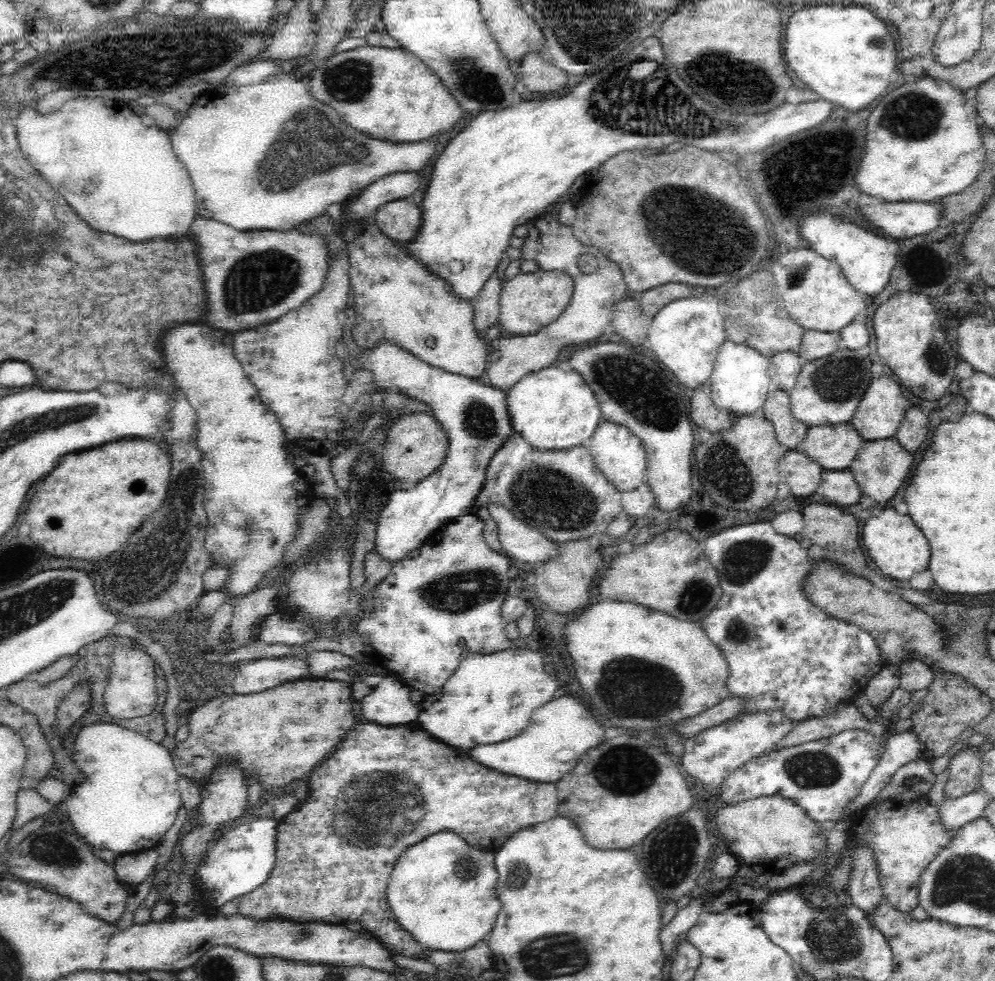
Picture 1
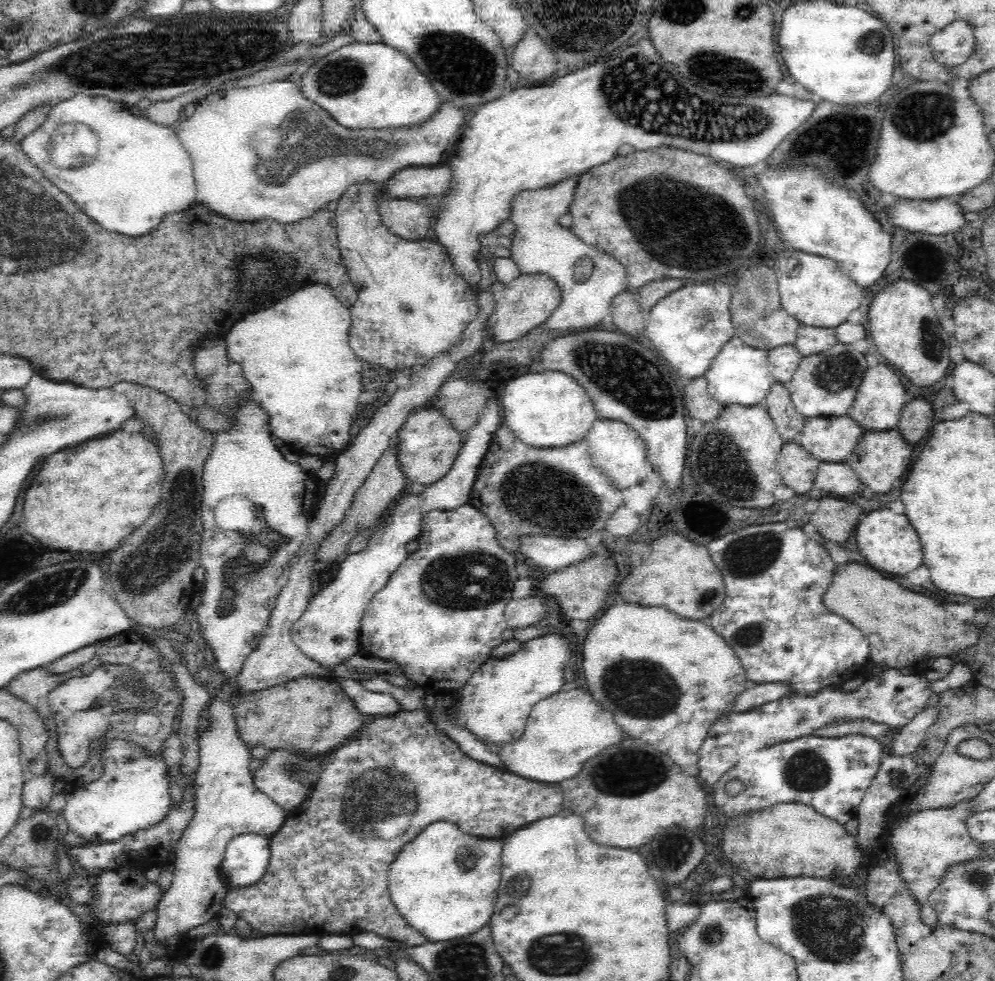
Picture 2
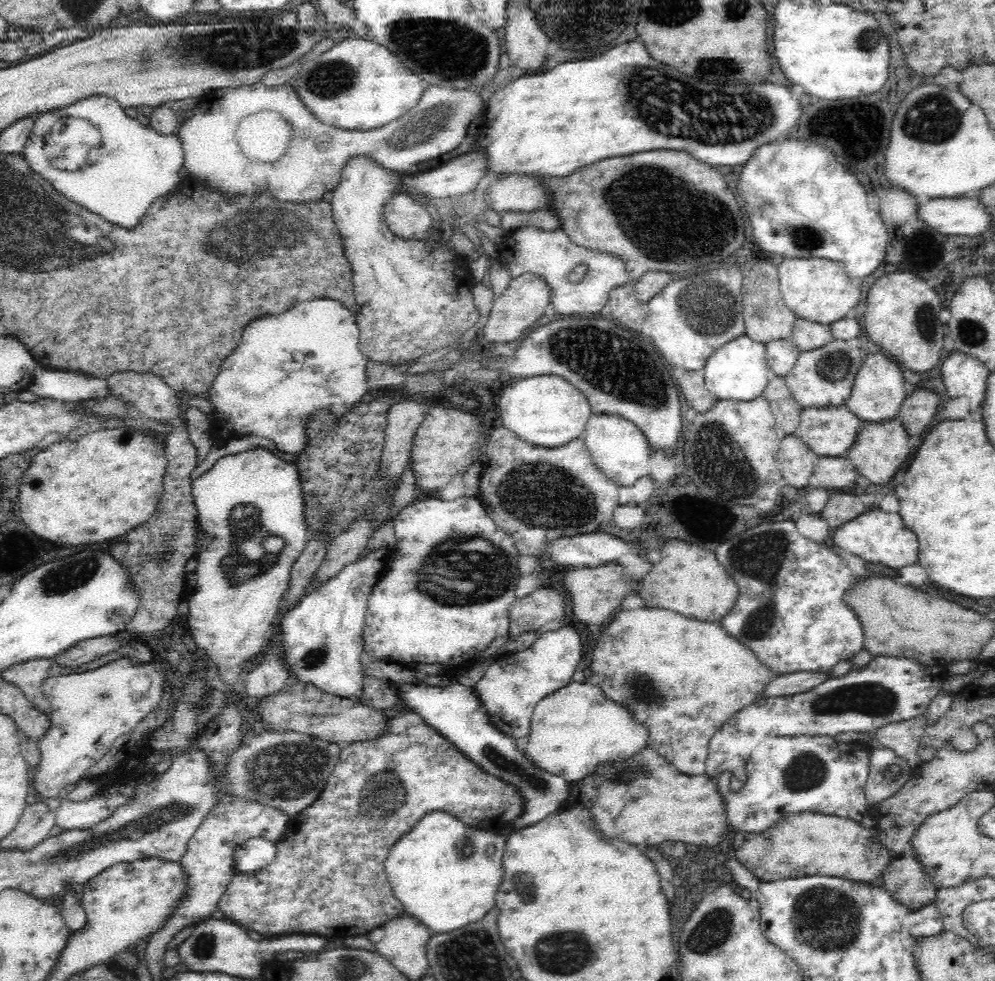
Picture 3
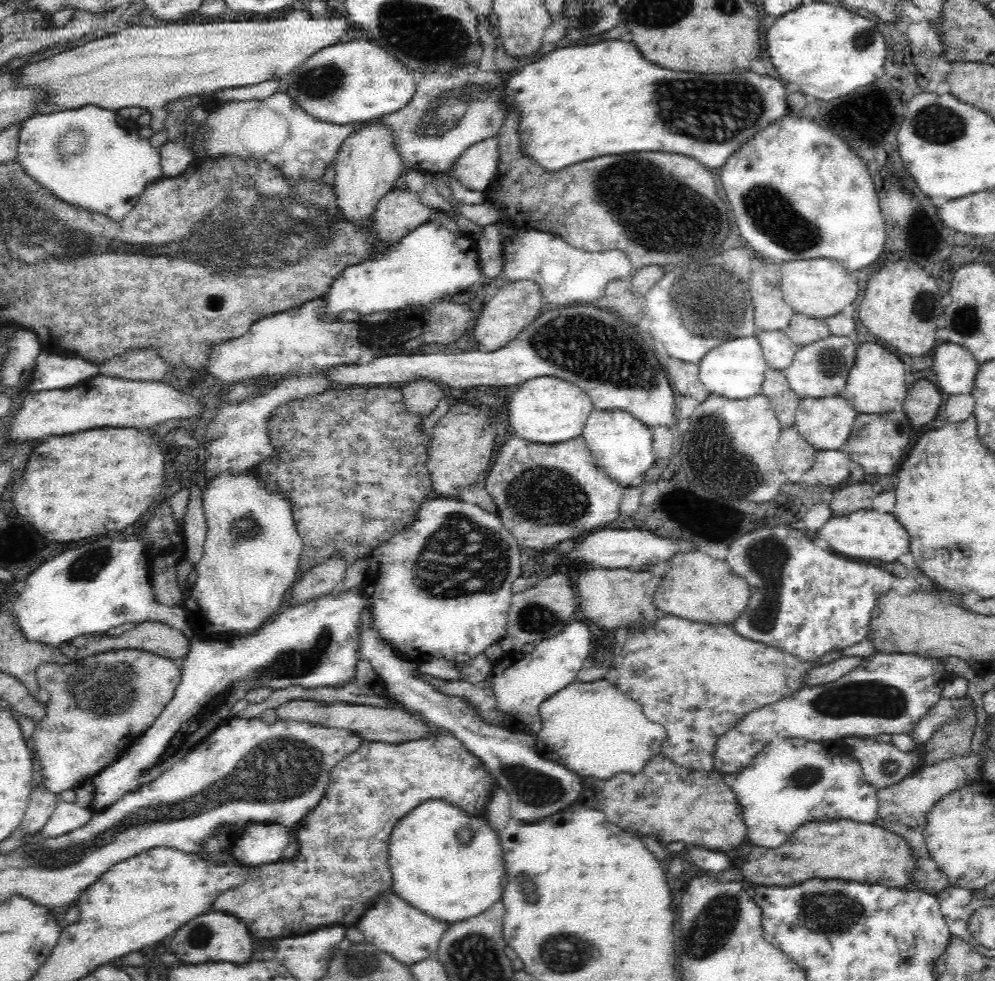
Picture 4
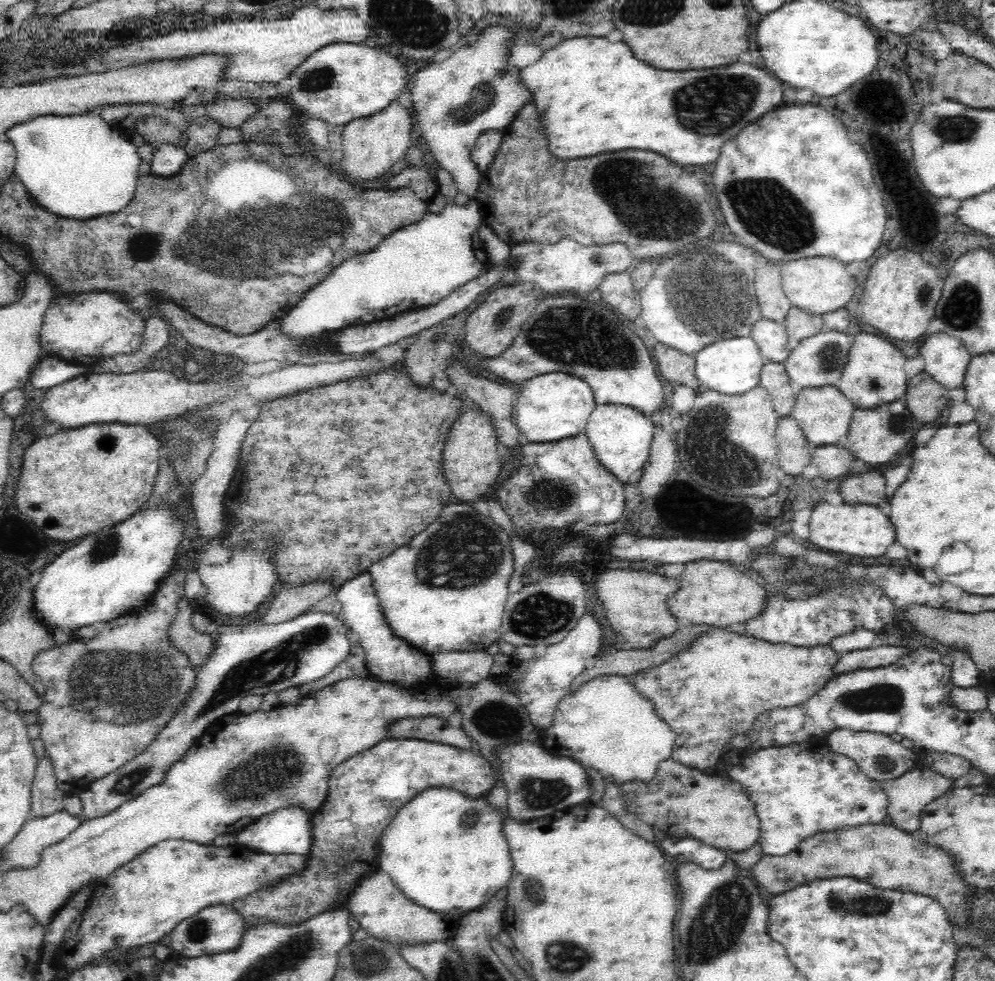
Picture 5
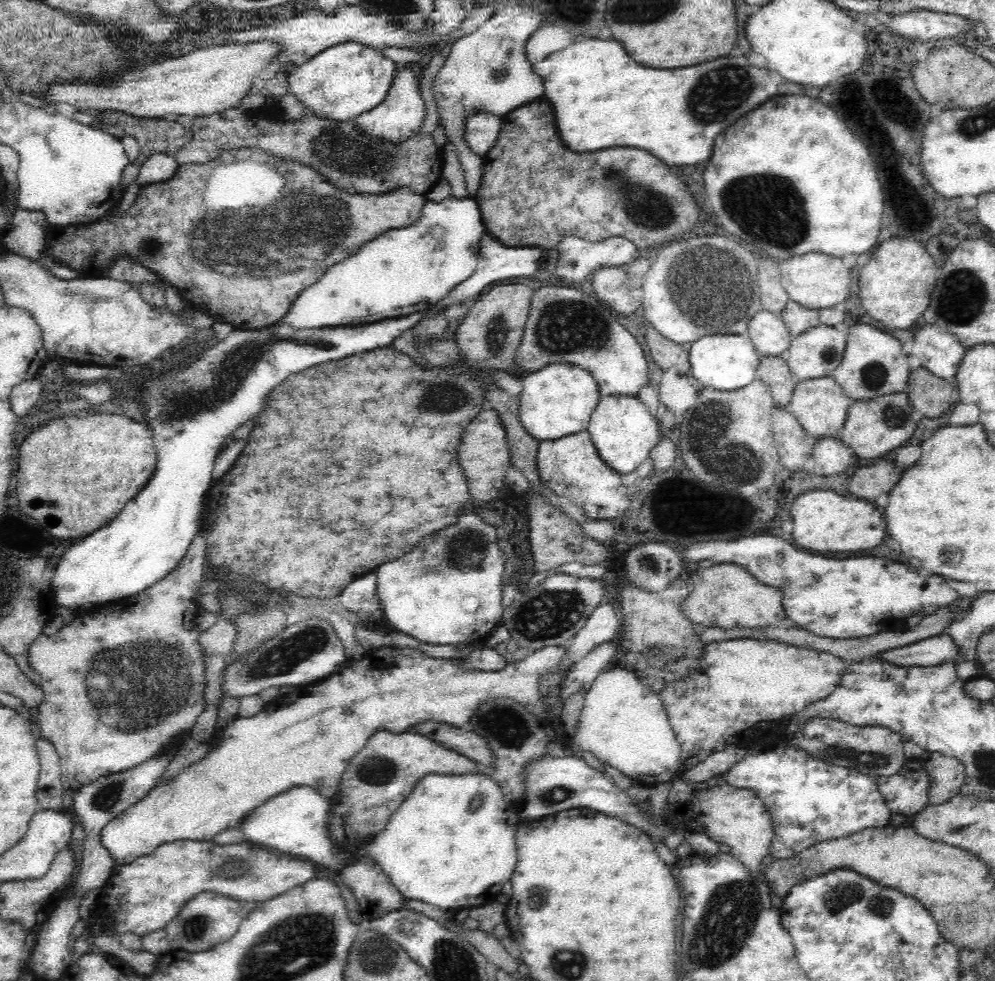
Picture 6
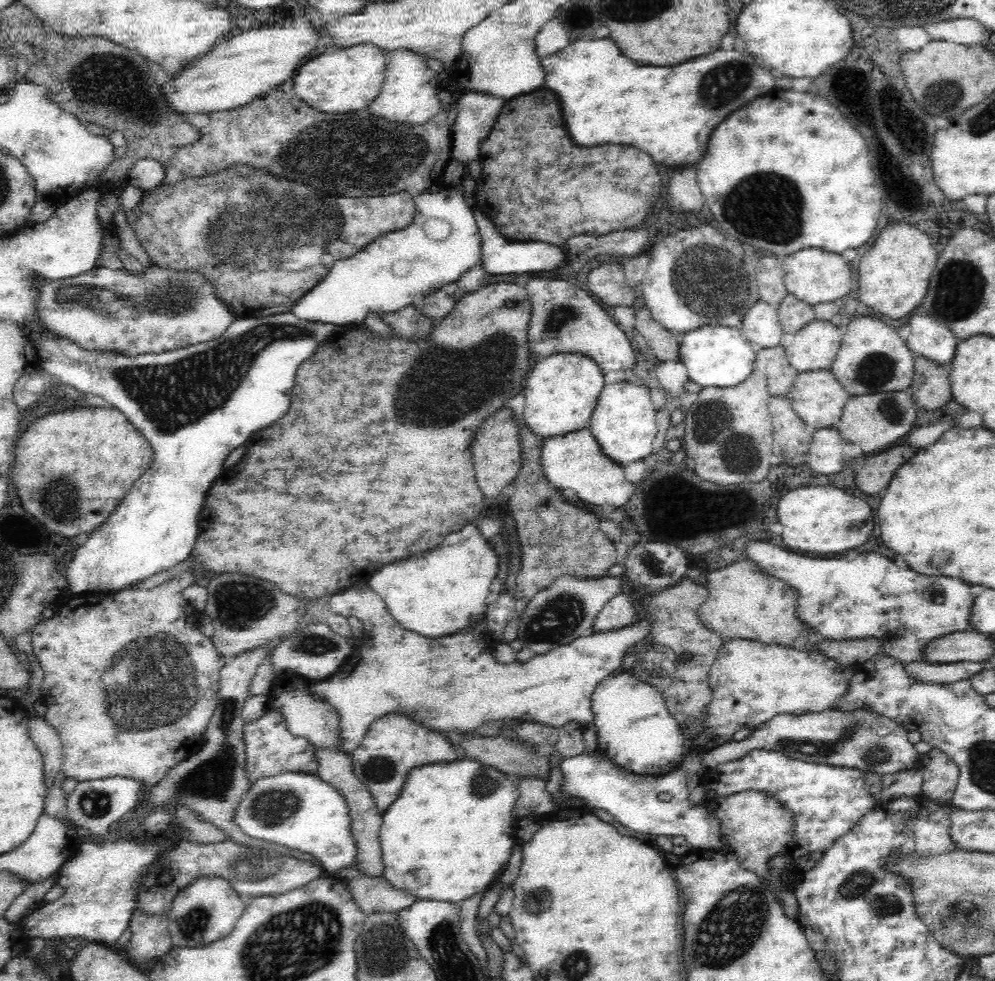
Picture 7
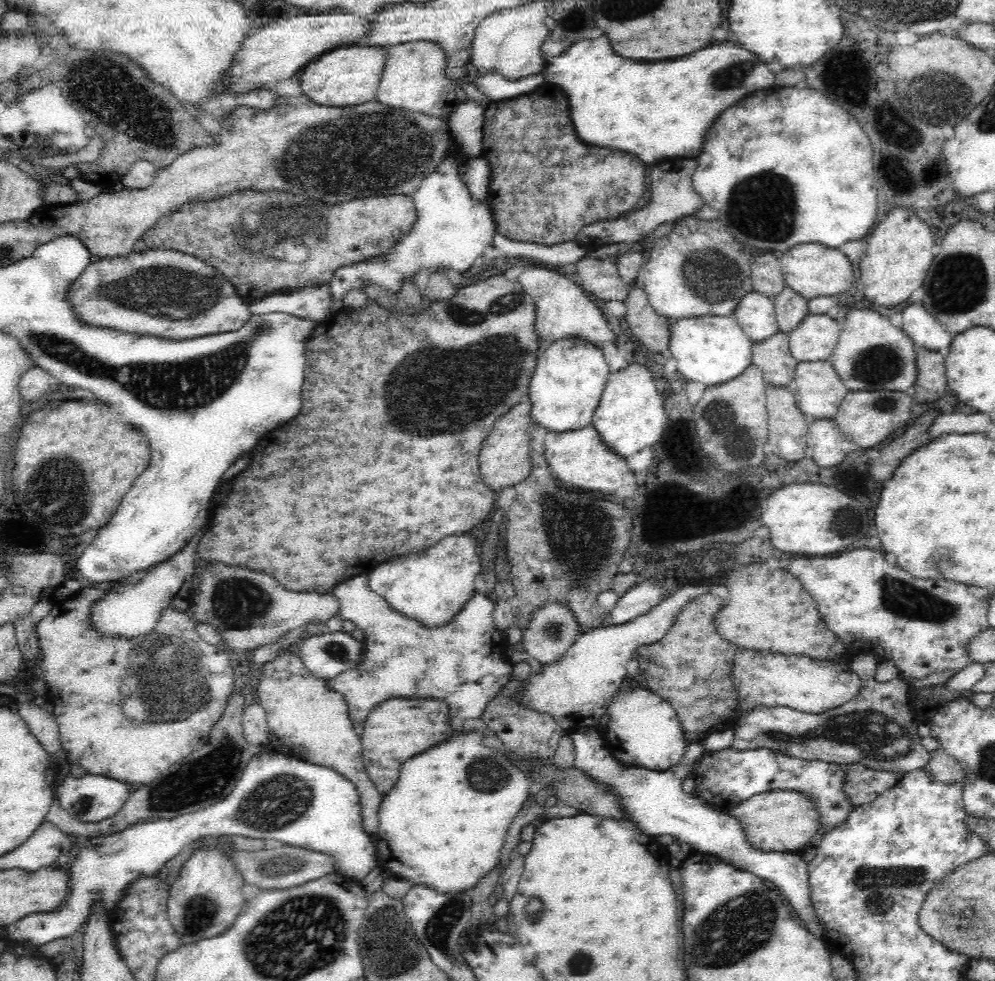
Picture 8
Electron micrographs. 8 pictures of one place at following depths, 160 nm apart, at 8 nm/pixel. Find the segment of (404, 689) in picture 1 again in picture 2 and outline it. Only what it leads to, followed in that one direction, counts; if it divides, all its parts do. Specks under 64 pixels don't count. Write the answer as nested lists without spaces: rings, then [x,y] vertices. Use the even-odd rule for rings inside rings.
[[[490,398],[490,402],[483,406],[480,420],[468,432],[468,438],[459,450],[450,472],[442,480],[432,483],[432,486],[428,485],[428,488],[425,488],[424,492],[418,496],[402,498],[398,506],[394,508],[392,516],[384,520],[384,526],[377,528],[371,535],[367,547],[356,554],[349,553],[341,563],[334,579],[312,595],[304,615],[291,628],[294,644],[300,652],[326,669],[326,677],[341,683],[345,693],[353,699],[359,712],[371,718],[397,713],[401,710],[401,706],[392,697],[366,690],[363,683],[358,680],[334,675],[334,668],[340,664],[346,664],[350,658],[354,658],[361,652],[359,630],[366,608],[377,592],[386,586],[390,575],[406,560],[409,552],[406,551],[404,544],[415,540],[421,533],[421,521],[424,520],[424,515],[430,510],[458,509],[458,506],[468,502],[478,474],[480,460],[484,458],[500,424],[498,405],[499,402]]]

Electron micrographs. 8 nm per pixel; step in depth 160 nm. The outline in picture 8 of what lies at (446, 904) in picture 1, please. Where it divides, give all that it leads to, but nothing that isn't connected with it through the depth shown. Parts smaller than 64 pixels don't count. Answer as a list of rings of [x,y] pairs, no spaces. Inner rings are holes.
[[[481,731],[474,732],[455,732],[450,738],[446,738],[436,746],[431,746],[424,753],[416,754],[408,761],[402,762],[396,784],[388,790],[378,808],[378,828],[374,843],[377,846],[377,857],[379,868],[387,875],[397,878],[403,878],[414,884],[424,884],[430,886],[436,892],[448,893],[457,891],[468,891],[474,885],[482,880],[497,866],[501,857],[501,850],[505,843],[506,834],[514,820],[514,817],[522,810],[524,804],[527,803],[535,787],[526,772],[517,766],[508,753],[501,753],[498,749],[485,744],[485,733]]]

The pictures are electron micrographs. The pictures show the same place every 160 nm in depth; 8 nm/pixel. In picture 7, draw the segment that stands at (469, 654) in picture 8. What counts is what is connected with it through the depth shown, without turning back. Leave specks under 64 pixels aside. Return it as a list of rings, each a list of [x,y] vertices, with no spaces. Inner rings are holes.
[[[368,581],[358,583],[356,587],[351,587],[341,591],[339,594],[334,594],[329,603],[331,612],[333,614],[342,615],[343,617],[355,617],[358,618],[363,625],[363,638],[361,639],[360,648],[356,648],[350,658],[346,662],[342,663],[342,666],[338,668],[336,674],[333,674],[330,678],[324,681],[319,681],[315,685],[311,686],[309,689],[311,693],[318,697],[319,700],[327,701],[327,704],[331,708],[335,709],[335,712],[339,715],[339,748],[343,749],[343,752],[350,753],[356,749],[356,746],[360,744],[360,741],[368,733],[370,726],[377,720],[376,718],[384,717],[388,713],[402,713],[403,716],[414,718],[414,722],[418,723],[419,726],[433,729],[434,731],[454,731],[458,730],[464,732],[474,732],[476,729],[480,728],[482,725],[496,720],[506,720],[506,719],[518,719],[518,721],[534,721],[547,726],[552,726],[553,728],[560,729],[564,728],[566,724],[570,722],[579,722],[582,726],[588,726],[590,724],[590,719],[594,718],[593,710],[591,709],[591,694],[594,692],[596,685],[602,682],[609,675],[616,674],[616,670],[620,670],[623,667],[624,656],[629,651],[629,647],[634,646],[634,644],[644,640],[646,635],[651,633],[651,622],[634,622],[631,626],[623,627],[622,629],[615,629],[606,631],[605,633],[594,633],[592,632],[588,636],[576,638],[570,644],[565,644],[564,646],[558,646],[554,650],[550,650],[548,654],[544,656],[536,656],[528,662],[512,662],[510,664],[500,664],[500,662],[494,659],[494,654],[486,649],[484,634],[486,634],[486,622],[483,619],[481,622],[475,623],[472,627],[460,630],[460,632],[450,634],[445,637],[438,638],[428,638],[423,637],[421,634],[415,633],[413,630],[406,630],[398,622],[395,622],[394,617],[390,615],[386,604],[383,599],[371,590]]]

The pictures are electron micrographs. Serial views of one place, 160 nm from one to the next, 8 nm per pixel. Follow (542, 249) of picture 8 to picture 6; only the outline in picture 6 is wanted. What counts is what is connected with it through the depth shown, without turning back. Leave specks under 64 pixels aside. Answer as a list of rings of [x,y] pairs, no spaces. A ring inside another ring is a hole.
[[[486,230],[482,232],[482,242],[480,242],[480,258],[478,258],[478,268],[476,272],[462,281],[462,284],[455,286],[455,290],[451,297],[443,297],[437,302],[439,308],[447,308],[450,304],[462,303],[466,298],[474,298],[480,295],[480,292],[500,280],[506,278],[518,278],[518,276],[532,276],[534,272],[539,270],[539,261],[542,258],[542,249],[539,247],[506,247],[500,242],[496,242],[496,238],[490,235]]]

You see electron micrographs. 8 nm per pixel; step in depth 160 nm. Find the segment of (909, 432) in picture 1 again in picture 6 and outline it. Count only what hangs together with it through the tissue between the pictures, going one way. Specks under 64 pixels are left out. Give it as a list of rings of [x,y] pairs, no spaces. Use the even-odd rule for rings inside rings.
[[[927,368],[911,370],[906,392],[918,416],[936,418],[952,403],[954,380],[935,377]]]

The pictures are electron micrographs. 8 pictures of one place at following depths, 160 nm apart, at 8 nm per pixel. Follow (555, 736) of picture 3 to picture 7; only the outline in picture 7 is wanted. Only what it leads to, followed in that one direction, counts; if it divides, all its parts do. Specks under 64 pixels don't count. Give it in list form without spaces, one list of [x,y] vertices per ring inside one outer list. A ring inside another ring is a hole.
[[[631,672],[609,675],[591,694],[591,709],[598,728],[597,747],[615,765],[634,774],[664,776],[680,764],[686,752],[684,732],[655,686],[643,683]]]

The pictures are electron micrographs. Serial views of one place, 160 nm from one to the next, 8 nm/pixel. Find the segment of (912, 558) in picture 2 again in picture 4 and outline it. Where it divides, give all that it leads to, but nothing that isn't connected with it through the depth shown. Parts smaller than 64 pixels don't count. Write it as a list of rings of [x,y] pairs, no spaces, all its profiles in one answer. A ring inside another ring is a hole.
[[[858,510],[848,514],[848,518],[832,516],[815,534],[822,540],[826,540],[832,552],[852,556],[852,558],[864,558],[864,561],[870,560],[872,563],[894,562],[904,552],[909,551],[906,530],[896,522],[892,514],[880,514],[876,510]]]

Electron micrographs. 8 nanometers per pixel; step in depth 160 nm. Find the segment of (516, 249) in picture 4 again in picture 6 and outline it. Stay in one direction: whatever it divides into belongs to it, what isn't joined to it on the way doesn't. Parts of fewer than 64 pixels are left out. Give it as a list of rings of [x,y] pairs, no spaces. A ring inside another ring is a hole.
[[[577,236],[564,237],[558,246],[554,247],[552,254],[548,254],[546,264],[542,264],[542,268],[546,268],[548,272],[552,272],[556,278],[560,280],[568,280],[568,282],[582,282],[588,274],[593,274],[598,269],[606,266],[623,266],[630,264],[639,256],[639,250],[634,243],[622,236],[613,236],[601,240],[600,242],[590,242]]]

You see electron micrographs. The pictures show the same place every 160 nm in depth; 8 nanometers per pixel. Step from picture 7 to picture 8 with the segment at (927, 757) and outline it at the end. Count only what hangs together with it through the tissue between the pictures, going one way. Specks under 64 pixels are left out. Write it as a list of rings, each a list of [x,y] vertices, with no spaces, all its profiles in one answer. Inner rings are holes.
[[[941,745],[931,752],[931,759],[923,769],[932,782],[954,784],[965,778],[963,766],[954,757],[951,757]]]

